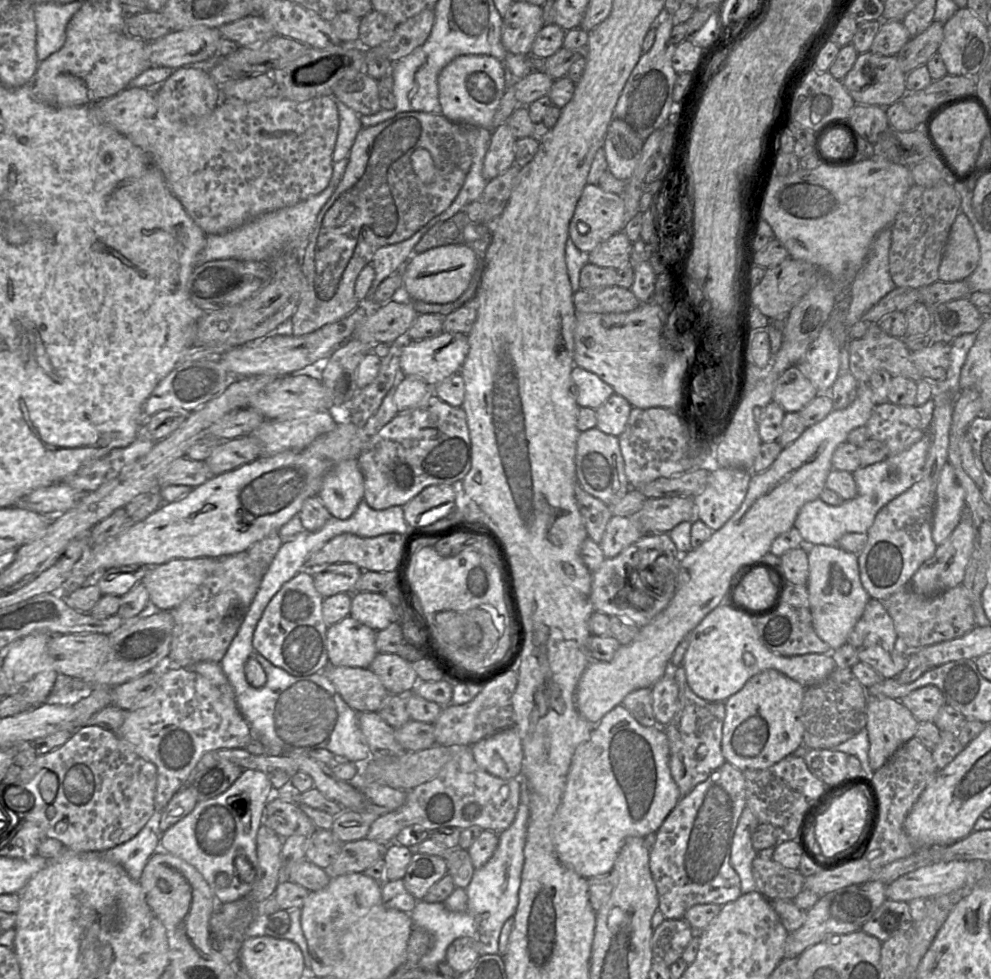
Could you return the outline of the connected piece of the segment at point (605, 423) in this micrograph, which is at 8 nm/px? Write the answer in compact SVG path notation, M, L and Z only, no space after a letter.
M614 393L596 411L596 428L602 432L619 437L627 424L632 406L621 395Z

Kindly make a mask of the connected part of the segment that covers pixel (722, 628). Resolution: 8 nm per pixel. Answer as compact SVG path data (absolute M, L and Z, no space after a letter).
M723 602L690 632L689 647L682 666L692 691L708 702L725 702L740 691L752 676L768 669L777 670L805 687L820 683L836 669L831 654L785 657L773 653L761 642L755 621Z

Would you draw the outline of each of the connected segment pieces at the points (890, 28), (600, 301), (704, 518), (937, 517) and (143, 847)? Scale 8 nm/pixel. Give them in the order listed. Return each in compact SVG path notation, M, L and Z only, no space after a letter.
M882 21L870 51L883 56L894 56L910 40L902 21Z
M618 285L592 289L580 289L574 293L577 313L625 313L640 306L631 289Z
M713 455L713 464L709 464L709 466L701 466L700 468L704 468L709 470L711 473L708 477L708 482L705 489L697 496L693 497L695 505L696 505L696 516L699 520L705 523L711 530L717 531L719 530L740 508L747 490L749 486L749 482L752 476L751 471L747 471L744 469L736 469L736 468L723 468L714 464L714 455Z
M947 462L940 473L932 522L932 538L937 546L947 539L962 520L965 505L965 491L952 465Z
M145 825L136 836L101 855L121 865L133 880L138 881L160 843L160 836L159 831L154 831L150 826Z

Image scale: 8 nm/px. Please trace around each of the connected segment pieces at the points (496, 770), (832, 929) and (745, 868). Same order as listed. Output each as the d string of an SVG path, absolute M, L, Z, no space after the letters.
M514 726L483 738L471 747L477 764L491 775L502 779L520 775L523 748Z
M828 895L822 896L805 914L804 924L788 934L784 958L798 958L806 949L831 935L847 934L861 930L861 926L833 918L830 913Z
M745 807L734 833L730 852L730 863L741 880L741 894L756 891L757 885L752 872L753 860L759 856L771 860L774 847L756 851L752 845L752 834L760 824L749 807Z

